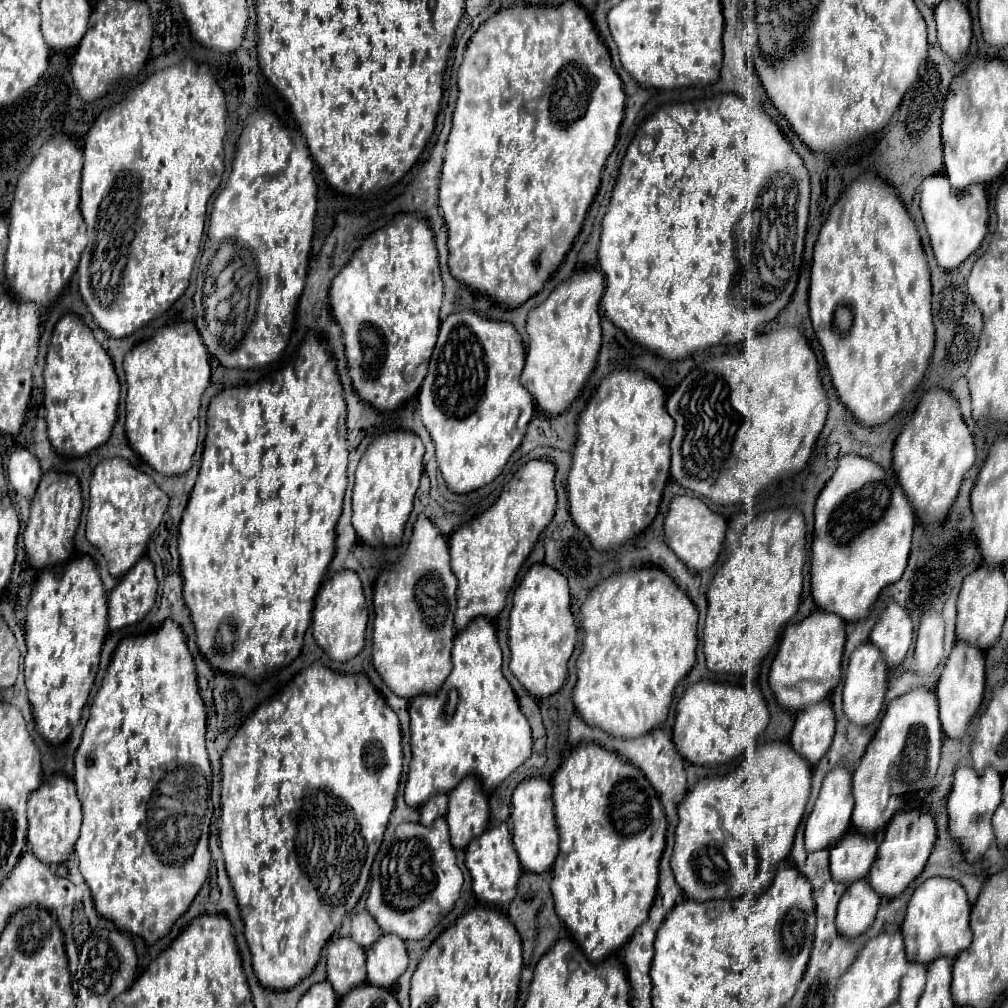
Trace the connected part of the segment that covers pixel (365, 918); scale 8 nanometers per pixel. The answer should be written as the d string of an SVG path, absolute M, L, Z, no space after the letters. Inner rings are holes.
M363 910L363 912L357 912L353 918L351 918L351 938L361 946L361 948L369 948L373 942L377 942L377 938L381 938L383 932L381 928L377 926L377 922L373 920L373 916Z

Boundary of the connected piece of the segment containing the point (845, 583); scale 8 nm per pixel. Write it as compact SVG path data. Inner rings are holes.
M849 454L839 458L833 478L825 484L815 504L815 538L811 546L811 594L815 604L825 612L839 614L845 622L865 620L881 590L903 576L913 528L913 508L891 472L885 472L881 466L861 456Z

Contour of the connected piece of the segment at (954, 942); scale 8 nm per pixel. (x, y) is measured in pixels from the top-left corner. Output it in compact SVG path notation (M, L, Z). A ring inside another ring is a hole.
M951 878L925 880L913 892L907 904L907 916L901 926L907 958L921 964L929 964L933 962L933 958L941 958L941 956L955 960L955 956L961 954L961 950L967 950L971 946L969 914L971 914L971 904L959 882Z

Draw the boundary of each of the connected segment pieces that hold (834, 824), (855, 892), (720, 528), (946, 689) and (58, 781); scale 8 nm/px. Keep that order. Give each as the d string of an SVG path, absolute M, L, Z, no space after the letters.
M837 766L831 770L821 786L819 798L813 806L811 816L807 818L805 824L805 850L817 852L817 850L827 850L833 848L851 828L851 812L853 812L853 794L851 794L851 772L845 766Z
M867 880L853 882L843 894L837 908L837 930L845 938L861 936L875 920L879 908L879 896Z
M675 496L671 500L669 514L665 518L665 542L685 562L689 570L703 572L717 562L723 550L725 532L727 532L725 518L711 512L701 500L691 496Z
M959 640L955 644L955 648L947 660L947 666L939 678L939 684L935 688L935 694L939 698L941 726L949 738L961 740L967 734L967 726L971 724L973 716L977 714L977 710L983 702L983 692L985 692L985 656L975 646L969 646Z
M63 774L45 778L41 790L37 788L29 796L29 832L27 832L29 850L41 862L63 864L71 856L73 846L79 838L81 820L83 820L83 816L81 816L81 804L75 794L75 784Z

